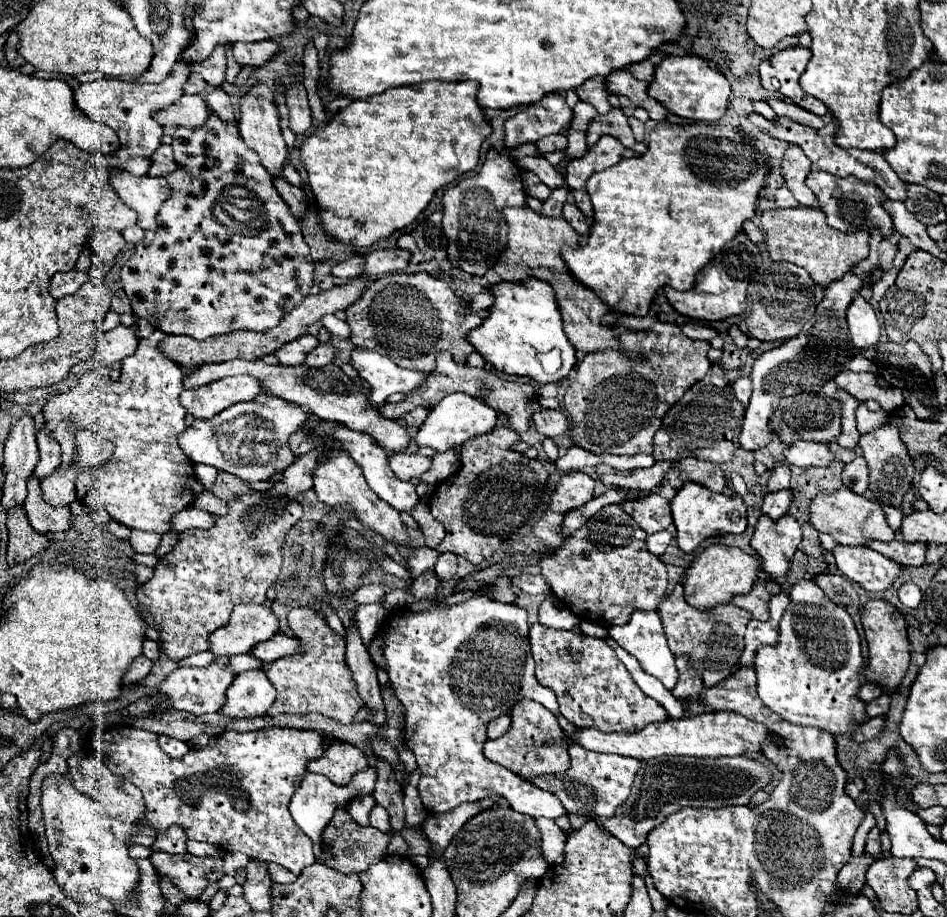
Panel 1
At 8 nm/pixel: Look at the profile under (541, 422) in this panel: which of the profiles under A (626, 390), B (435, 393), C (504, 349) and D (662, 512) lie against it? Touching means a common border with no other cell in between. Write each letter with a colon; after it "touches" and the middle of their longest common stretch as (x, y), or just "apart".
A: touches (568, 420)
B: touches (533, 414)
C: apart
D: apart

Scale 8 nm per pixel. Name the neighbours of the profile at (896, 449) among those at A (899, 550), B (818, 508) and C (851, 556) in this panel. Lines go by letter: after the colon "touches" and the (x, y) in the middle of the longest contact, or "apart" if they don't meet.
A: apart
B: touches (874, 500)
C: apart

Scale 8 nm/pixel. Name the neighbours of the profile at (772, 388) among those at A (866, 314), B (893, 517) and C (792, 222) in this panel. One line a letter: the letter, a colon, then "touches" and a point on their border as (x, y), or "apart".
A: touches (847, 324)
B: apart
C: touches (838, 279)

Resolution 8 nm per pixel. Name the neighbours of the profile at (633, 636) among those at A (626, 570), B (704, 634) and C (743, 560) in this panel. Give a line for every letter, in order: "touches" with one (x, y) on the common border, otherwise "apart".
A: touches (630, 616)
B: touches (664, 633)
C: apart

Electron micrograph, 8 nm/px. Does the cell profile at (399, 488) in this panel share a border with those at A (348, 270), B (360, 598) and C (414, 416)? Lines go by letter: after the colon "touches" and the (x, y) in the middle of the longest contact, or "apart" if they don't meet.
A: apart
B: apart
C: apart

